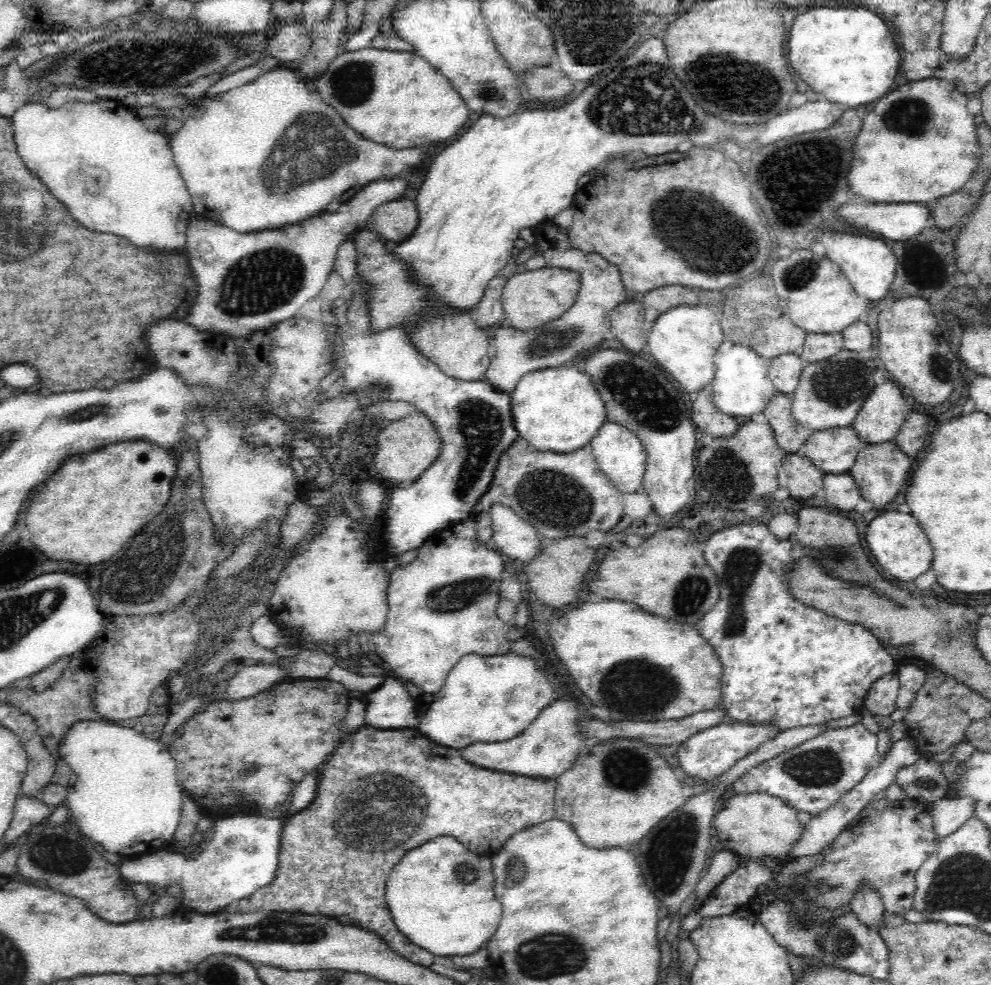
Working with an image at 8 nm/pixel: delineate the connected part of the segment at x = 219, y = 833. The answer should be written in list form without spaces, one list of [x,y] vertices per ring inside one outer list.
[[[234,816],[218,819],[215,821],[214,836],[209,840],[210,844],[198,858],[176,856],[160,850],[152,854],[122,857],[117,870],[120,878],[127,883],[154,882],[160,888],[168,888],[178,882],[184,890],[184,906],[194,908],[200,914],[212,914],[273,882],[274,872],[278,869],[280,836],[284,822],[285,816]]]

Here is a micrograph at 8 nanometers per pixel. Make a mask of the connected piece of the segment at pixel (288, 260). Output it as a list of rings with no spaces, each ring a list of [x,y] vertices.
[[[402,178],[376,180],[359,190],[354,198],[341,203],[336,213],[322,213],[304,219],[302,222],[276,230],[260,230],[240,234],[218,222],[201,218],[191,212],[187,224],[186,257],[197,284],[197,297],[189,314],[182,321],[205,332],[214,332],[230,337],[246,337],[248,334],[268,329],[270,326],[294,316],[311,298],[314,298],[326,284],[332,271],[338,246],[348,240],[354,230],[369,226],[371,214],[381,205],[400,199],[406,192],[408,182]]]

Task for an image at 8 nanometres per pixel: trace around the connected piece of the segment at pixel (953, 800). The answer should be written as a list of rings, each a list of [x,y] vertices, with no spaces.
[[[953,795],[935,801],[931,805],[931,818],[936,834],[943,839],[974,817],[974,803],[973,798],[960,798]]]

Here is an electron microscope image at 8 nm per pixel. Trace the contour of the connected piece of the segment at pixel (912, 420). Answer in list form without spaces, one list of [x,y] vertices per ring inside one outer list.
[[[911,411],[906,415],[893,440],[898,443],[899,449],[913,460],[918,452],[922,452],[930,428],[930,421],[925,415]]]

